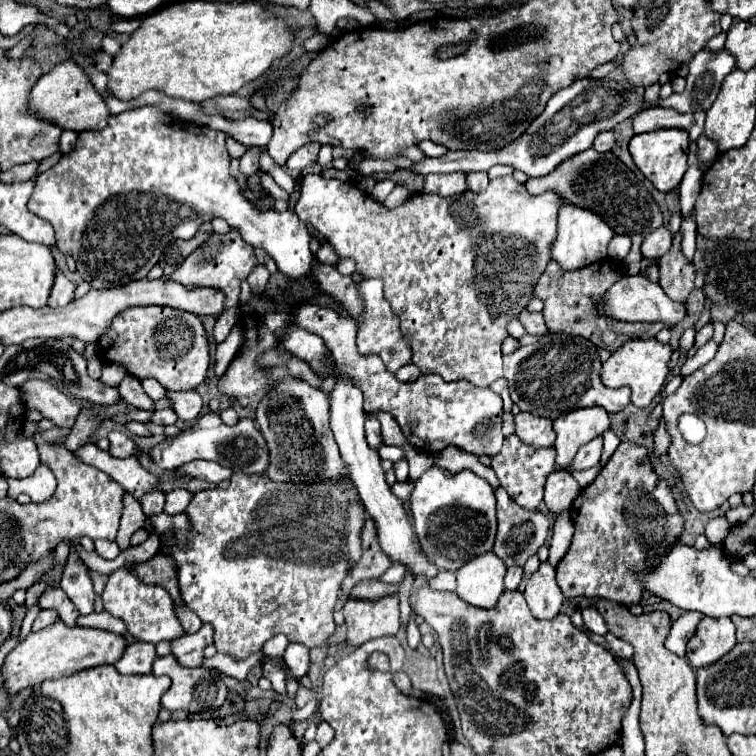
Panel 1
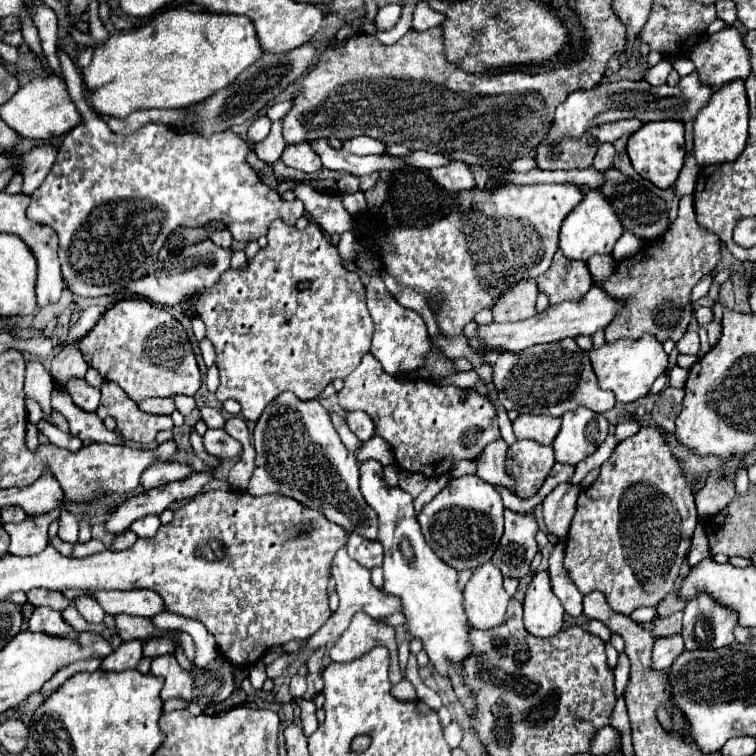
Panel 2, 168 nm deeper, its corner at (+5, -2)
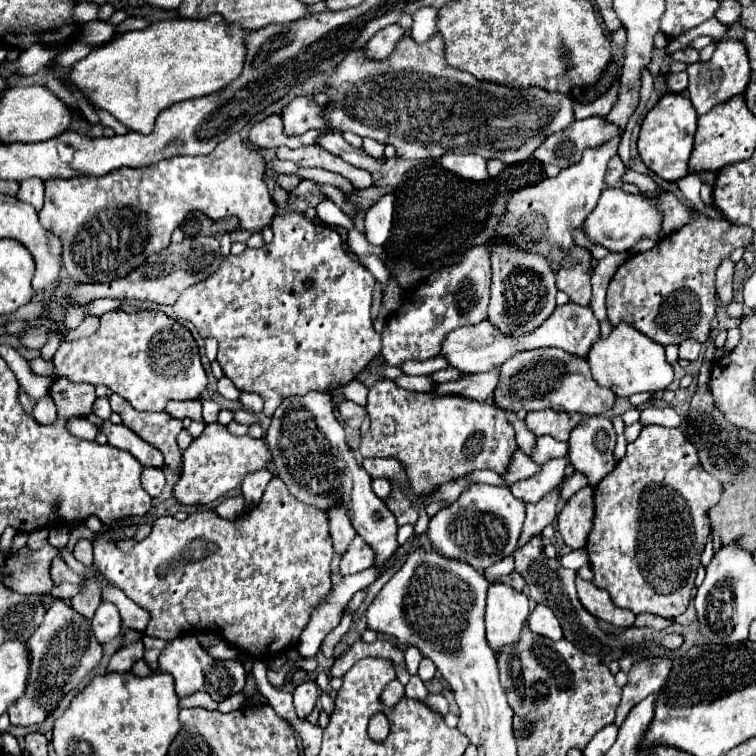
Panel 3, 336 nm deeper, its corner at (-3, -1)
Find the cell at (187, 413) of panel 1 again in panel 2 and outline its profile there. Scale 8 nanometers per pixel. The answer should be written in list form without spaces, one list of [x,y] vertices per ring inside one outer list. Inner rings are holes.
[[[202,408],[202,420],[206,420],[208,428],[224,428],[226,418],[218,408]]]

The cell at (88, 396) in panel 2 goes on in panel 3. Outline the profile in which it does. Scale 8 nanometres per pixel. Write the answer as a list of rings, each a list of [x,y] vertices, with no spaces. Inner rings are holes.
[[[98,397],[98,399],[94,401],[94,405],[92,405],[92,413],[98,415],[100,419],[108,419],[110,413],[112,413],[112,409],[110,409],[110,405],[108,405],[108,399]]]

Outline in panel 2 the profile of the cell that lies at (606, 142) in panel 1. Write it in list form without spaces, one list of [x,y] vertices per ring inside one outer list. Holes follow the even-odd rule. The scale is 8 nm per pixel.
[[[602,144],[602,148],[598,150],[598,154],[596,154],[596,158],[594,158],[594,168],[598,170],[598,172],[602,172],[602,170],[606,170],[606,168],[612,168],[612,164],[614,164],[614,146],[612,144]]]

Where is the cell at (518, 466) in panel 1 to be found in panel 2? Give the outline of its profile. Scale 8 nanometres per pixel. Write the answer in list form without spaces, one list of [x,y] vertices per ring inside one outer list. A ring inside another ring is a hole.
[[[518,440],[508,448],[506,470],[516,480],[516,494],[520,498],[534,496],[554,466],[552,446],[538,444],[536,440]]]

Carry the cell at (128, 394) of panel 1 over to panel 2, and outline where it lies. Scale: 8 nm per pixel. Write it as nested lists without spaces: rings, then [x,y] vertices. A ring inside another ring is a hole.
[[[148,398],[138,402],[138,408],[148,414],[172,414],[176,410],[176,404],[170,398]]]

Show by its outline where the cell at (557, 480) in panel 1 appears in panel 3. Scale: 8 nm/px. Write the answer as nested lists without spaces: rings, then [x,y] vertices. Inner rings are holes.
[[[582,487],[564,505],[558,515],[558,531],[570,549],[582,549],[592,529],[594,499],[592,487]]]

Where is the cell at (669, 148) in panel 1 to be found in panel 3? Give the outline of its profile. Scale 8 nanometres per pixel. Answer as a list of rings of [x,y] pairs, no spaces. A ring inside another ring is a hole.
[[[688,95],[662,97],[658,105],[646,115],[642,121],[640,137],[638,137],[638,153],[644,165],[662,177],[664,181],[678,181],[688,175],[688,163],[694,149],[694,133],[696,133],[696,111],[688,101]]]

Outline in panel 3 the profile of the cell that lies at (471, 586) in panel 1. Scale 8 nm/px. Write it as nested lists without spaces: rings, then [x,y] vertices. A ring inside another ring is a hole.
[[[492,583],[486,601],[486,639],[498,653],[502,645],[518,641],[520,629],[528,619],[528,599],[506,583]]]

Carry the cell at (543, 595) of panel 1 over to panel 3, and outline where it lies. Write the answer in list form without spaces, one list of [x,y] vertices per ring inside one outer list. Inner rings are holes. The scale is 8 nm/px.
[[[536,605],[536,609],[530,613],[528,617],[528,627],[538,633],[538,635],[544,635],[548,639],[562,639],[562,627],[560,627],[560,621],[556,619],[554,611],[546,605]]]

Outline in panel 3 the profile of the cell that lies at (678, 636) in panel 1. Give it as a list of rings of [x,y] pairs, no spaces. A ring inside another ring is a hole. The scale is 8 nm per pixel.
[[[648,657],[636,661],[628,671],[628,683],[622,687],[622,701],[616,709],[616,725],[620,727],[628,711],[646,699],[648,695],[654,695],[660,691],[660,687],[666,683],[666,677],[672,669],[672,659],[668,657]]]

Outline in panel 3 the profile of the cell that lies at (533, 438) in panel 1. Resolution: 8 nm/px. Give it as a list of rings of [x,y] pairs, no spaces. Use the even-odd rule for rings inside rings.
[[[532,411],[526,415],[526,427],[534,435],[550,435],[556,441],[568,441],[570,431],[578,425],[582,415],[558,413],[558,411]]]

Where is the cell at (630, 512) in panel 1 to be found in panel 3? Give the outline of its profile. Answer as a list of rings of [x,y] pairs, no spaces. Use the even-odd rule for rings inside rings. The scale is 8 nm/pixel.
[[[646,425],[634,443],[628,443],[624,459],[594,489],[594,525],[586,541],[586,553],[594,571],[594,583],[606,589],[618,607],[638,613],[676,617],[686,611],[694,589],[700,553],[710,535],[708,509],[720,497],[720,483],[710,477],[698,459],[696,447],[674,427]]]

